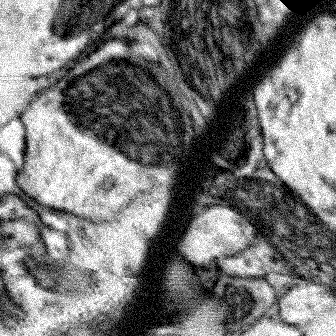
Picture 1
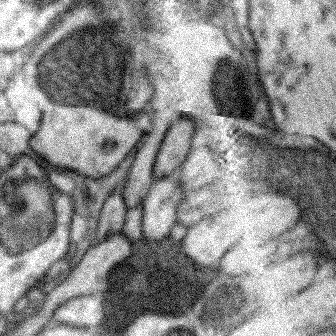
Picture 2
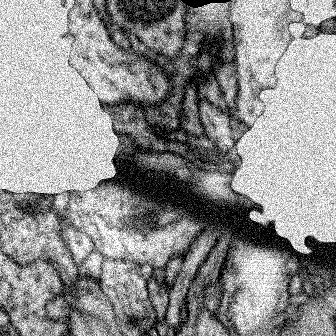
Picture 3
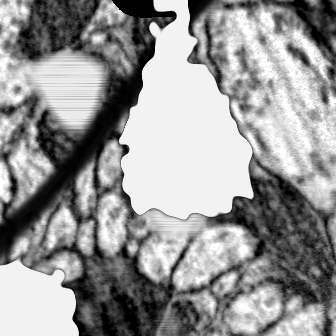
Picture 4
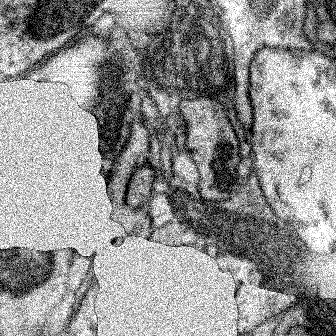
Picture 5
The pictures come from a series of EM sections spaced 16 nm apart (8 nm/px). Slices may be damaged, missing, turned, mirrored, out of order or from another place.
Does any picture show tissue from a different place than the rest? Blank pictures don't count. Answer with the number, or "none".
3

